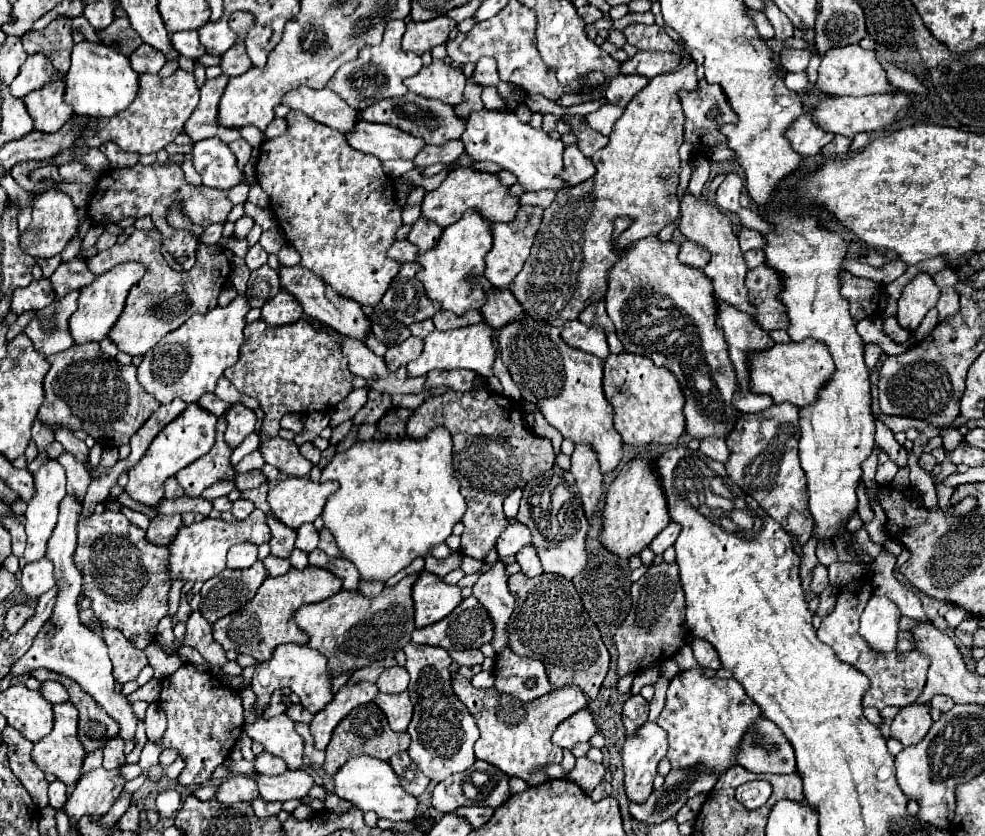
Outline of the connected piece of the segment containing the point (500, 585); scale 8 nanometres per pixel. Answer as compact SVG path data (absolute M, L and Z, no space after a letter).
M496 562L492 570L478 578L478 582L472 586L472 594L488 610L494 624L494 640L490 642L492 648L496 652L504 650L508 646L506 624L514 610L514 596L508 590L506 566L502 562Z

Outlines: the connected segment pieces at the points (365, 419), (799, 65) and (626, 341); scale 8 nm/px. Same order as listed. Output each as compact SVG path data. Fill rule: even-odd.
M368 392L368 402L354 416L354 424L376 424L392 408L392 396L380 392Z
M784 48L784 50L780 52L780 56L782 56L782 66L784 66L788 72L802 72L802 70L806 70L808 60L810 60L810 52L808 52L808 50Z
M656 234L624 248L618 262L608 270L606 312L626 352L644 354L656 366L670 370L678 378L686 396L686 432L700 440L706 436L726 436L734 428L736 418L736 410L730 408L738 388L736 374L728 358L724 334L716 326L718 310L712 284L702 270L680 264L678 250L678 244L660 242ZM696 368L708 374L712 382L710 390L696 390Z

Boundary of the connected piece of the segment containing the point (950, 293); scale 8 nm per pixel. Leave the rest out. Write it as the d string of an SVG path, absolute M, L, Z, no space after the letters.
M942 288L940 300L938 300L938 312L940 312L940 322L948 320L950 316L954 316L954 312L958 312L958 292L954 288Z

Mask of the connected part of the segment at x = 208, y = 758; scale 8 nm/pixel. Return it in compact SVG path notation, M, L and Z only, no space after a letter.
M188 662L184 668L162 680L160 706L168 718L168 728L160 740L160 746L176 748L186 760L186 768L178 776L178 784L208 784L214 768L228 758L242 732L238 730L244 726L240 694L236 690L226 690L224 684L218 682L218 678L214 678L210 672L198 674L196 666Z

